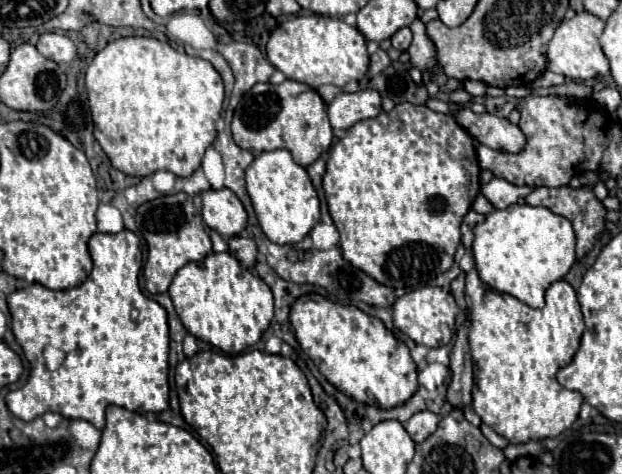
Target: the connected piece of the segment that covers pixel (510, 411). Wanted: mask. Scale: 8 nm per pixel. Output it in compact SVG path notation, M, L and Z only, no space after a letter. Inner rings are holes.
M473 267L465 277L465 295L471 311L471 331L469 331L469 345L471 357L475 365L475 387L473 387L473 409L481 417L483 423L493 427L501 437L509 443L525 443L525 441L539 441L545 437L557 437L565 429L573 425L579 415L583 395L579 391L569 391L561 387L555 379L557 371L571 362L581 337L585 330L585 323L577 293L567 281L555 281L547 289L547 303L543 309L533 309L519 299L499 293L485 285Z

